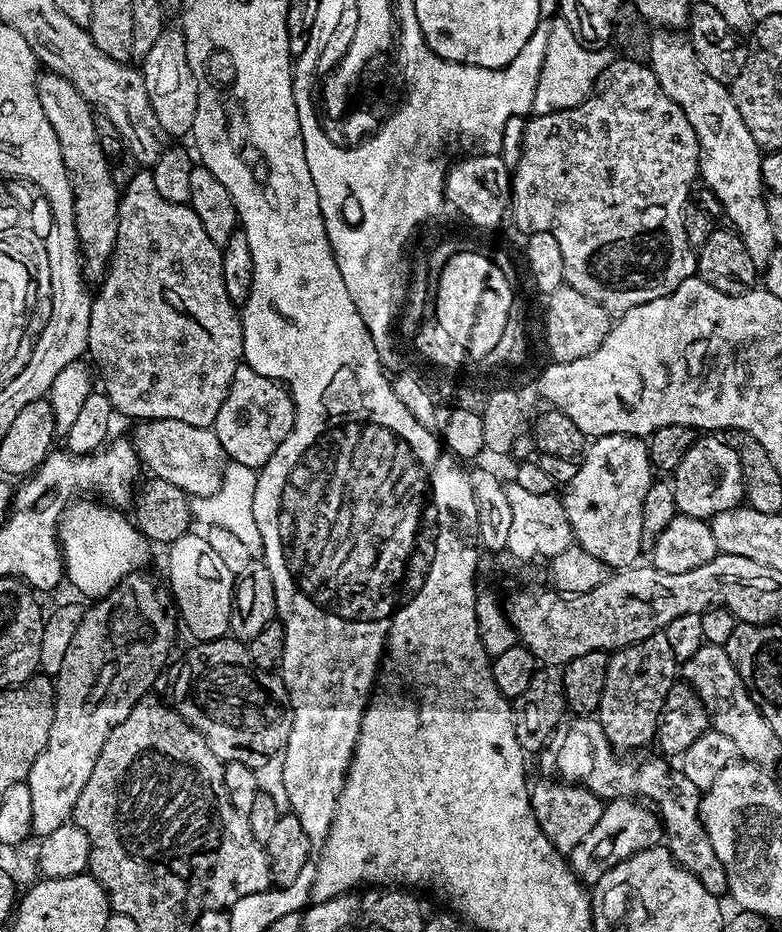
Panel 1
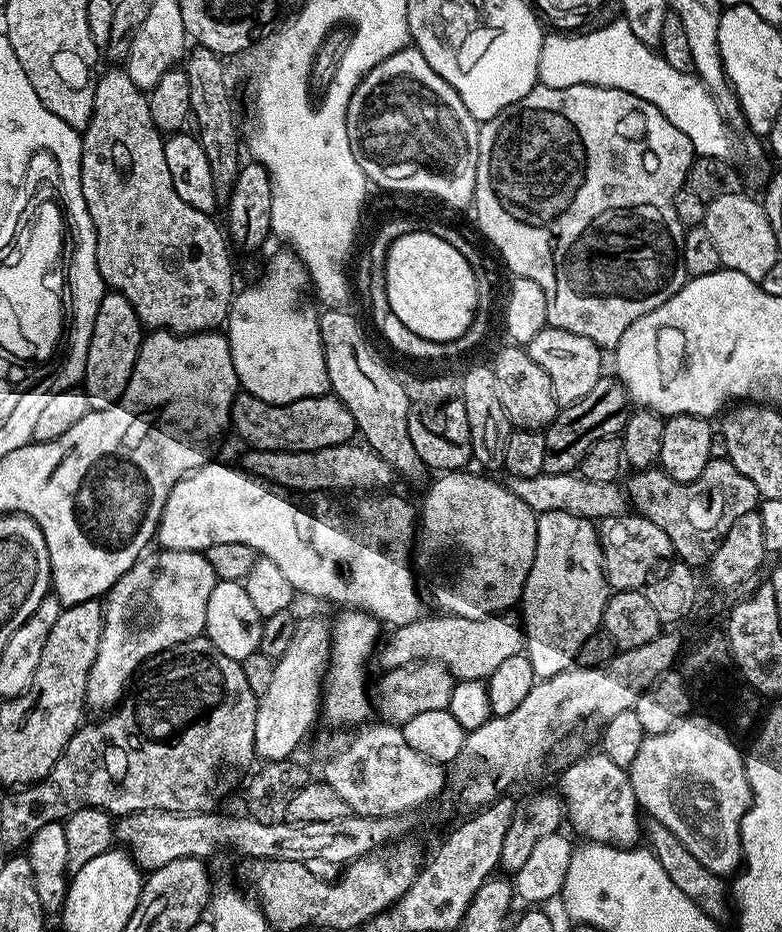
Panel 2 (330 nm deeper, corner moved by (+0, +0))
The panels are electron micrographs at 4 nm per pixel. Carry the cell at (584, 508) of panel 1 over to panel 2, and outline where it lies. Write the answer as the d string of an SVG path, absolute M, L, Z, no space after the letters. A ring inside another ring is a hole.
M565 512L539 513L534 566L522 597L524 646L537 678L548 680L576 664L582 642L601 631L609 595L597 525Z

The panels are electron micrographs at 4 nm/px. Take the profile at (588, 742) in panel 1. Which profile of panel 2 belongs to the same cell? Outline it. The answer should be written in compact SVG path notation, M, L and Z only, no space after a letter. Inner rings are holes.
M585 754L573 760L560 776L559 795L566 809L566 820L573 824L589 841L614 844L617 848L630 848L642 836L642 809L636 800L634 786L625 769L614 766L602 754Z

